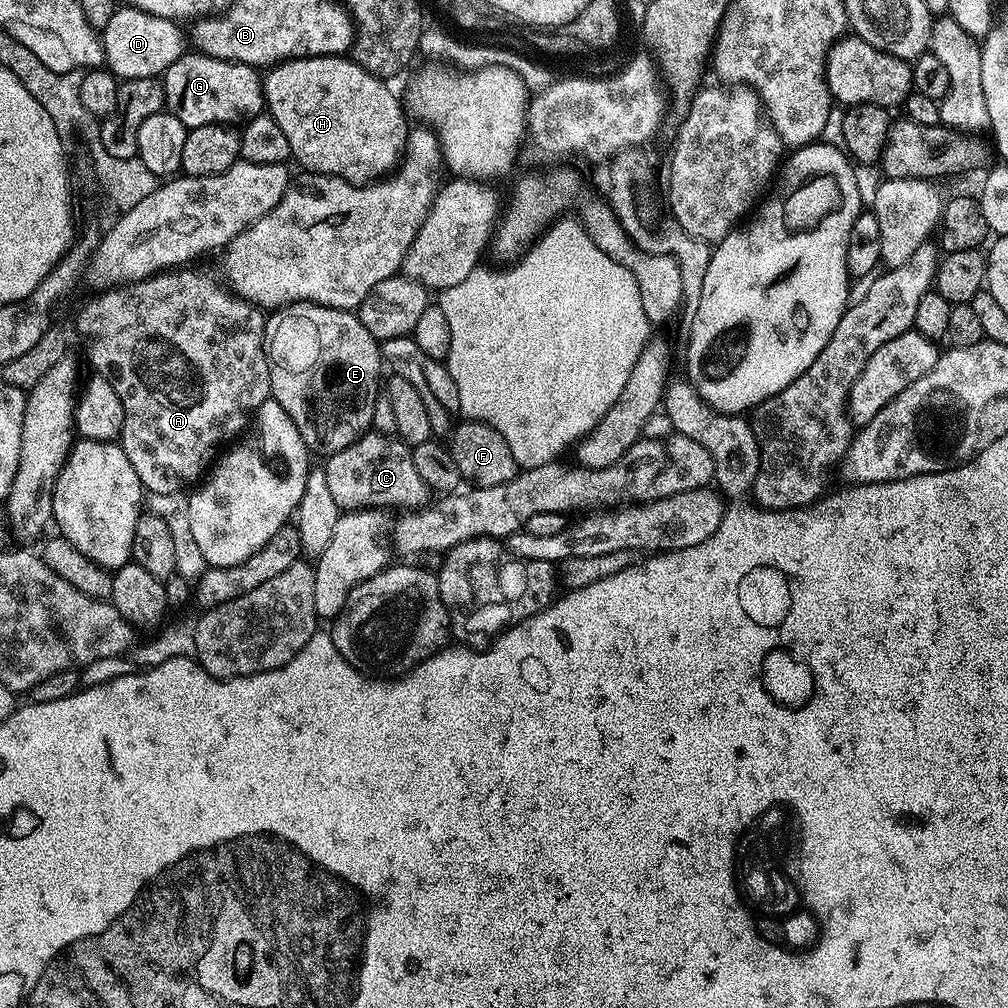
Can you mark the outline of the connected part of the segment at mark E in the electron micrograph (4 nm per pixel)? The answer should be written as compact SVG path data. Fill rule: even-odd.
M287 304L285 308L277 308L265 319L264 322L264 350L268 353L268 373L270 374L270 386L272 387L270 396L271 399L278 402L278 406L282 406L282 410L286 410L286 414L290 414L290 422L294 422L294 426L298 426L298 434L302 434L302 438L306 442L312 440L340 440L339 442L351 442L360 439L372 428L372 419L374 418L374 406L376 401L382 396L382 376L380 380L380 368L382 369L382 348L377 340L370 334L370 330L366 330L366 326L362 326L359 315L355 311L345 310L343 308L331 308L330 306L322 306L321 304Z

